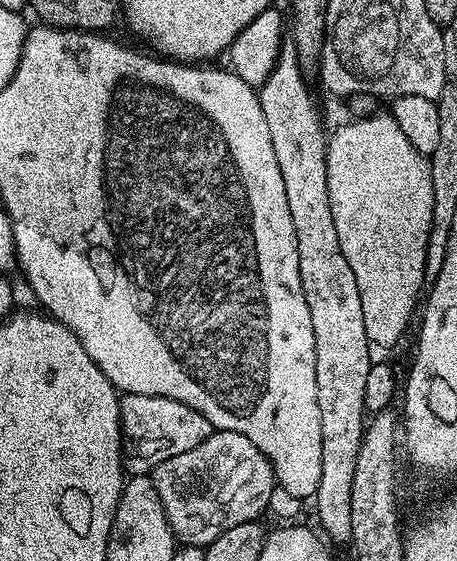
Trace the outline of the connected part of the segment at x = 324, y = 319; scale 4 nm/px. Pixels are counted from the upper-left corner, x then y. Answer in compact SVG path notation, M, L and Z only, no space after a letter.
M285 42L275 70L271 70L271 78L261 84L259 95L263 118L267 118L267 131L271 134L271 146L275 146L275 158L279 161L279 174L283 174L291 222L295 222L303 298L307 298L311 330L315 330L315 398L319 398L319 427L323 429L323 470L319 473L319 490L315 497L317 520L321 523L320 531L330 541L348 545L352 541L351 481L367 423L364 395L371 365L371 345L367 326L363 326L359 285L355 283L347 258L343 258L335 218L331 218L325 157L327 128L325 132L317 100L305 80L308 80L307 74L299 66L295 46Z

